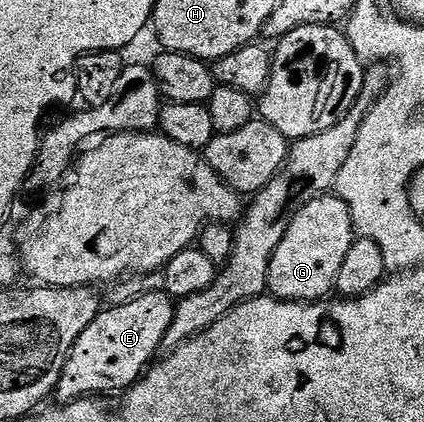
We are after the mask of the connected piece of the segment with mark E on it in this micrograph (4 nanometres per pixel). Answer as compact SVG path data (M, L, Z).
M157 292L142 293L123 305L103 308L98 317L88 323L84 335L76 339L64 363L56 390L59 402L69 403L102 395L98 393L121 394L145 374L151 362L159 356L162 340L168 335L168 327L172 327L174 318L175 302L170 294Z

